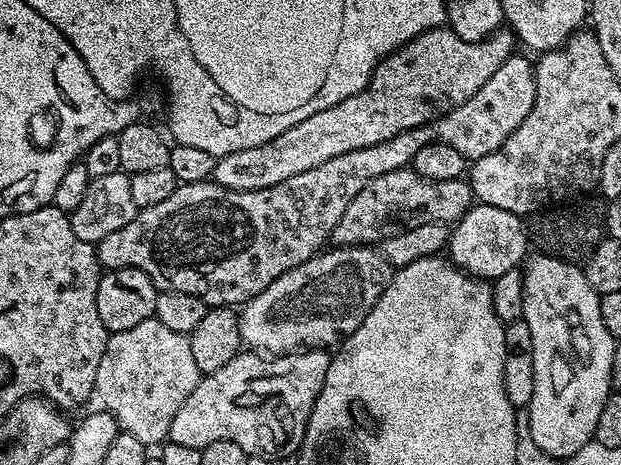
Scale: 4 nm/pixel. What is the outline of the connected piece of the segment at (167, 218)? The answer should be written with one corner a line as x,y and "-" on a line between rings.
512,54
502,65
498,65
494,77
490,77
490,81
486,81
486,85
482,85
482,89
478,89
474,97
439,116
435,122
398,133
385,143
342,153
342,157
334,157
326,161
326,165
318,165
318,169
298,173
287,181
278,181
278,185
253,191
226,189
211,181
177,186
176,191
170,193
170,197
166,197
166,201
139,208
130,225
122,225
122,229
109,233
107,237
102,237
100,243
95,244
101,268
113,271
137,267
145,271
154,281
157,292
190,293
208,304
209,308
235,308
237,305
248,303
255,295
262,293
262,289
266,289
270,281
278,281
282,273
320,254
322,248
329,242
334,225
342,221
346,205
354,201
357,193
372,178
382,177
382,173
392,173
394,169
409,166
418,149
434,142
445,143
458,149
458,153
462,153
464,159
475,161
501,147
506,137
510,137
510,133
514,133
514,129
518,129
518,125
526,121
530,109
534,109
536,68
533,60
531,58
528,60
529,56
524,55

